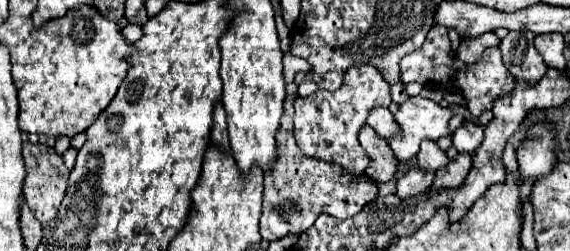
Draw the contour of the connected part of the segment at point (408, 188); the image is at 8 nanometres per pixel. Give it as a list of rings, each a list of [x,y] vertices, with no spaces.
[[[419,167],[409,169],[403,177],[397,179],[397,187],[395,187],[395,195],[401,199],[409,199],[415,197],[423,191],[427,191],[427,187],[431,185],[431,179],[435,177],[433,171],[423,171]]]

